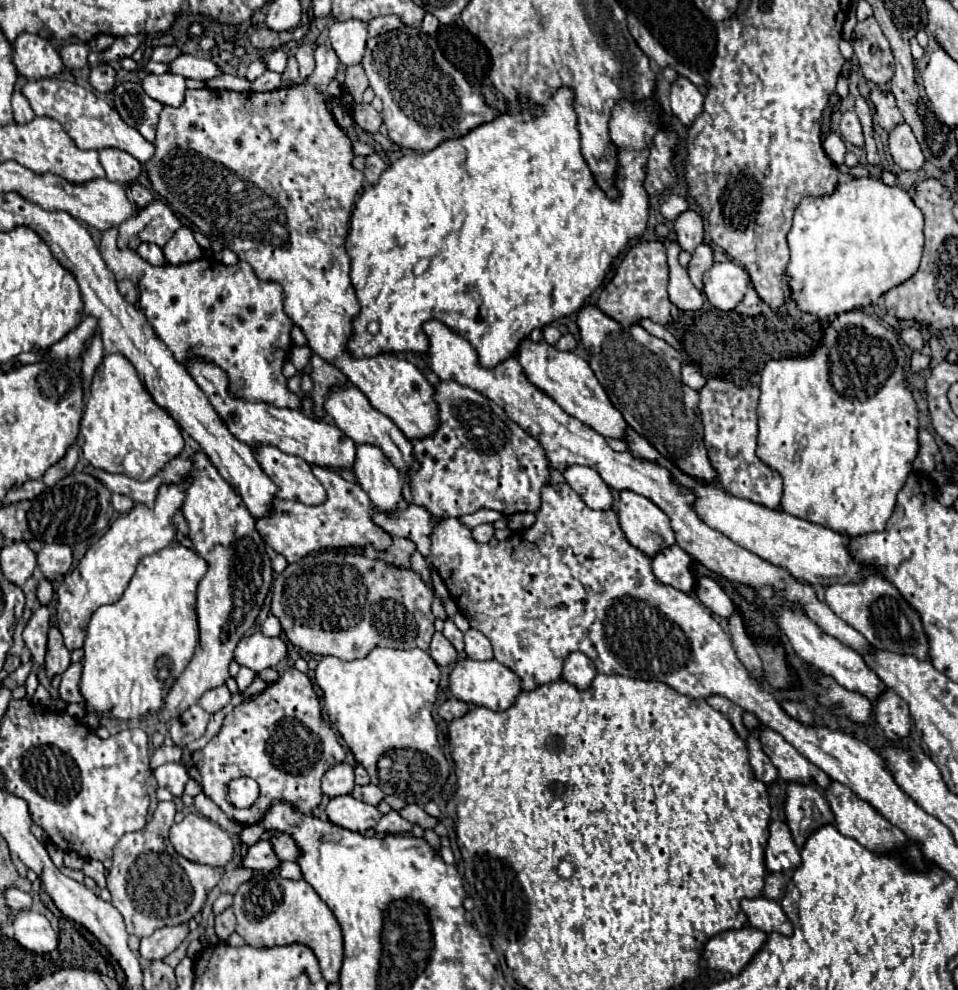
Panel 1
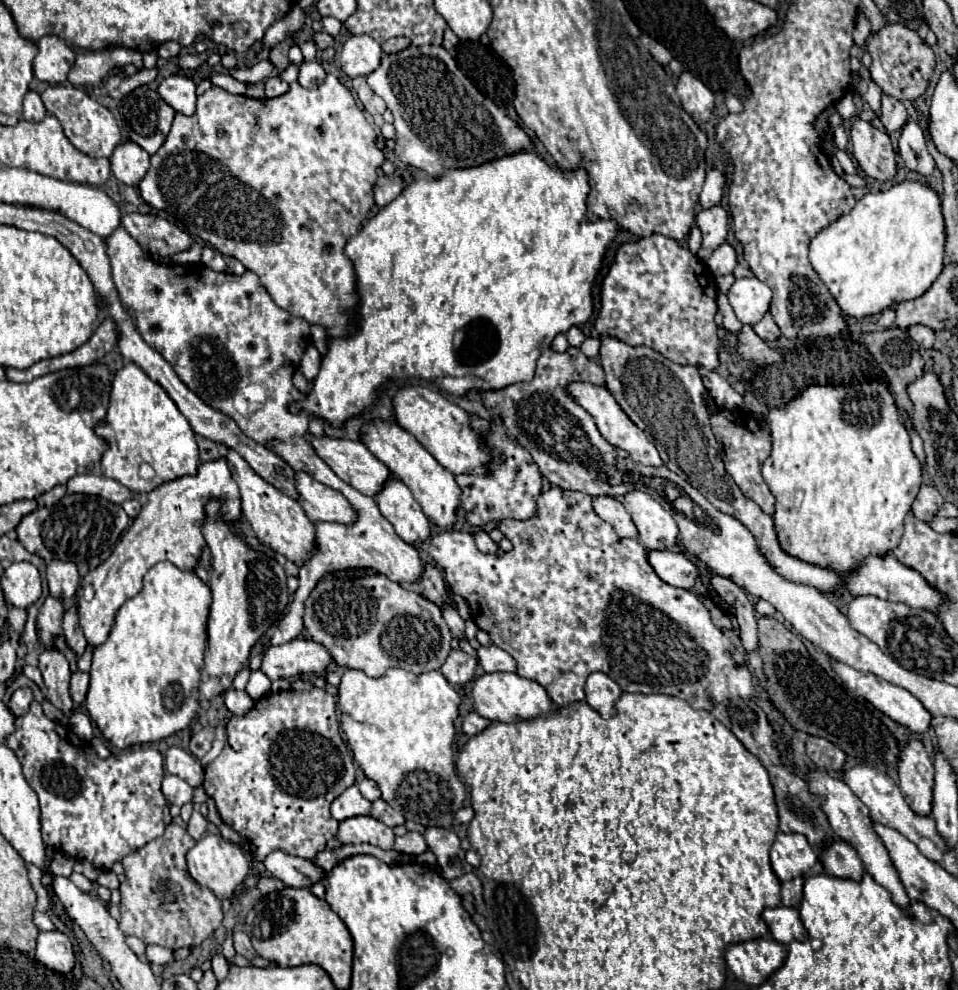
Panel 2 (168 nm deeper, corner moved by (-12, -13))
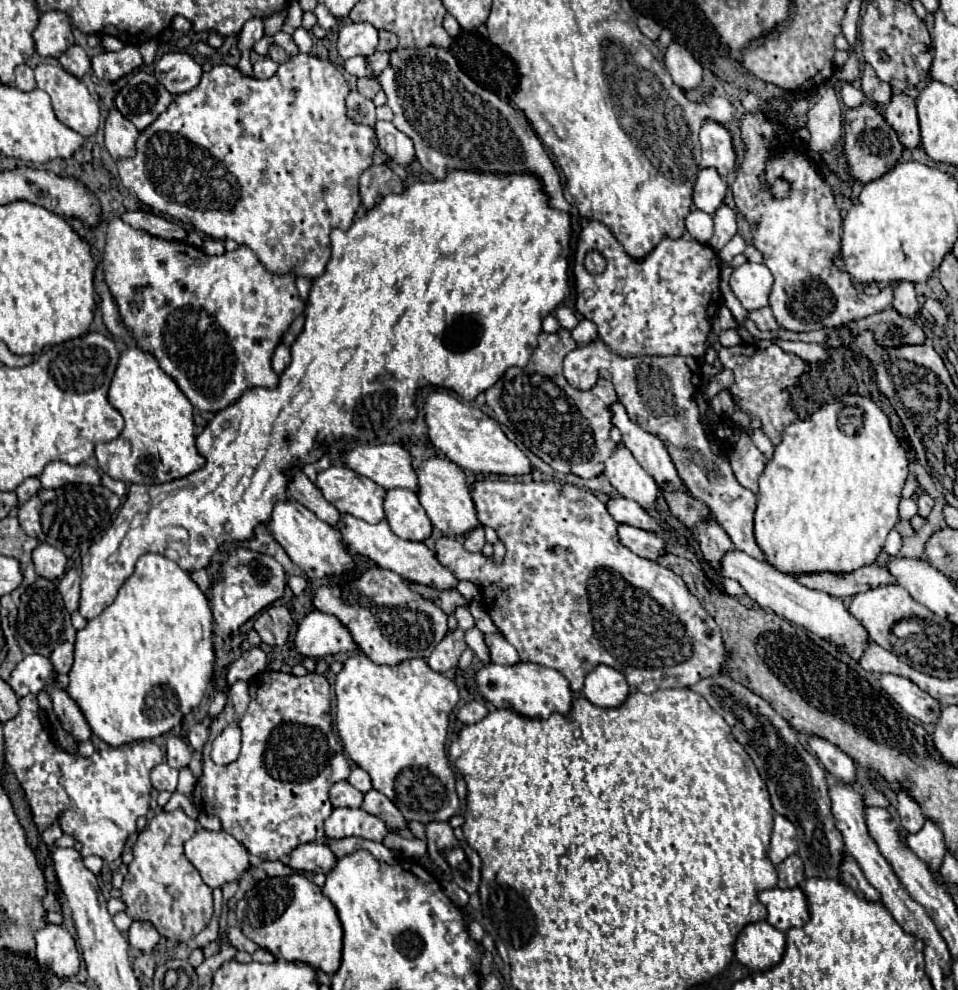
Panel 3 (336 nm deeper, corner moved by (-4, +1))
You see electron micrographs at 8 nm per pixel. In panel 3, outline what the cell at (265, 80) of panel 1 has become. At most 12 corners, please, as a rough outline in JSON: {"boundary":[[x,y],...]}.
{"boundary":[[269,56],[253,64],[255,78],[271,78],[279,66]]}

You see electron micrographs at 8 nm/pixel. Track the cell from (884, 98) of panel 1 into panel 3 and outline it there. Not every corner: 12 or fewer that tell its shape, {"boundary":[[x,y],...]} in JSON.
{"boundary":[[865,64],[861,90],[873,104],[887,104],[893,90]]}

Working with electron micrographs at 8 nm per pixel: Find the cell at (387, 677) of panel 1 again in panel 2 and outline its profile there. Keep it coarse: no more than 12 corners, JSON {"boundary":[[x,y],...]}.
{"boundary":[[347,670],[341,730],[389,806],[451,828],[459,694]]}

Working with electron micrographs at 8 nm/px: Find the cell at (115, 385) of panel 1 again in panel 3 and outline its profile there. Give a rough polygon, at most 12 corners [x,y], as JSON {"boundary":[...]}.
{"boundary":[[129,346],[109,402],[125,418],[99,468],[163,484],[205,466],[193,406],[151,352]]}

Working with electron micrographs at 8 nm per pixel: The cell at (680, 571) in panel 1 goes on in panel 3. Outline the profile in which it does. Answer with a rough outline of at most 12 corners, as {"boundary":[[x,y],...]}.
{"boundary":[[619,524],[619,542],[637,556],[657,560],[665,540]]}

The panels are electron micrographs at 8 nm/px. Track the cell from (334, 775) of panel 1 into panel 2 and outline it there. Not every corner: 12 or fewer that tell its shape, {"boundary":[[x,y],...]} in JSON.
{"boundary":[[353,784],[333,800],[337,822],[369,814],[371,802]]}

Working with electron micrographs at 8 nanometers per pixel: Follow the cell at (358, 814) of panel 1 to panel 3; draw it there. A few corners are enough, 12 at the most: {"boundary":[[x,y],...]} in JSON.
{"boundary":[[333,808],[331,840],[359,836],[383,842],[387,826],[361,808]]}

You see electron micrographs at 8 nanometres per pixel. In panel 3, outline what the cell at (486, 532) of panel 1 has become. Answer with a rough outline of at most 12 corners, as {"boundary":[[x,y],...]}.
{"boundary":[[481,528],[467,534],[463,546],[469,552],[481,552],[485,534]]}

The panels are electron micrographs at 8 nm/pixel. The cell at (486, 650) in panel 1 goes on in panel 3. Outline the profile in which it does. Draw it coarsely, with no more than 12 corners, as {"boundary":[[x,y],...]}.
{"boundary":[[485,636],[491,662],[521,662],[517,650],[505,638]]}

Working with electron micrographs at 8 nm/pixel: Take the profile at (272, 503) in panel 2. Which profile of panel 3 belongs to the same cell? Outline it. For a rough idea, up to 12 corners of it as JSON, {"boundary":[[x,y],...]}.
{"boundary":[[295,500],[267,528],[311,580],[355,568],[335,526]]}

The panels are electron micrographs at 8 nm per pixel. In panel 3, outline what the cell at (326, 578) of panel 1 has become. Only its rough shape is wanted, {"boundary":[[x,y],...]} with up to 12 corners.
{"boundary":[[369,568],[321,586],[375,664],[427,658],[447,614],[399,574]]}

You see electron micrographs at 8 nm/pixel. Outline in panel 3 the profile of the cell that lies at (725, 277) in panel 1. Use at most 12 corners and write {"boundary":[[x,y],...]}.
{"boundary":[[747,262],[731,290],[747,312],[769,306],[773,276]]}

